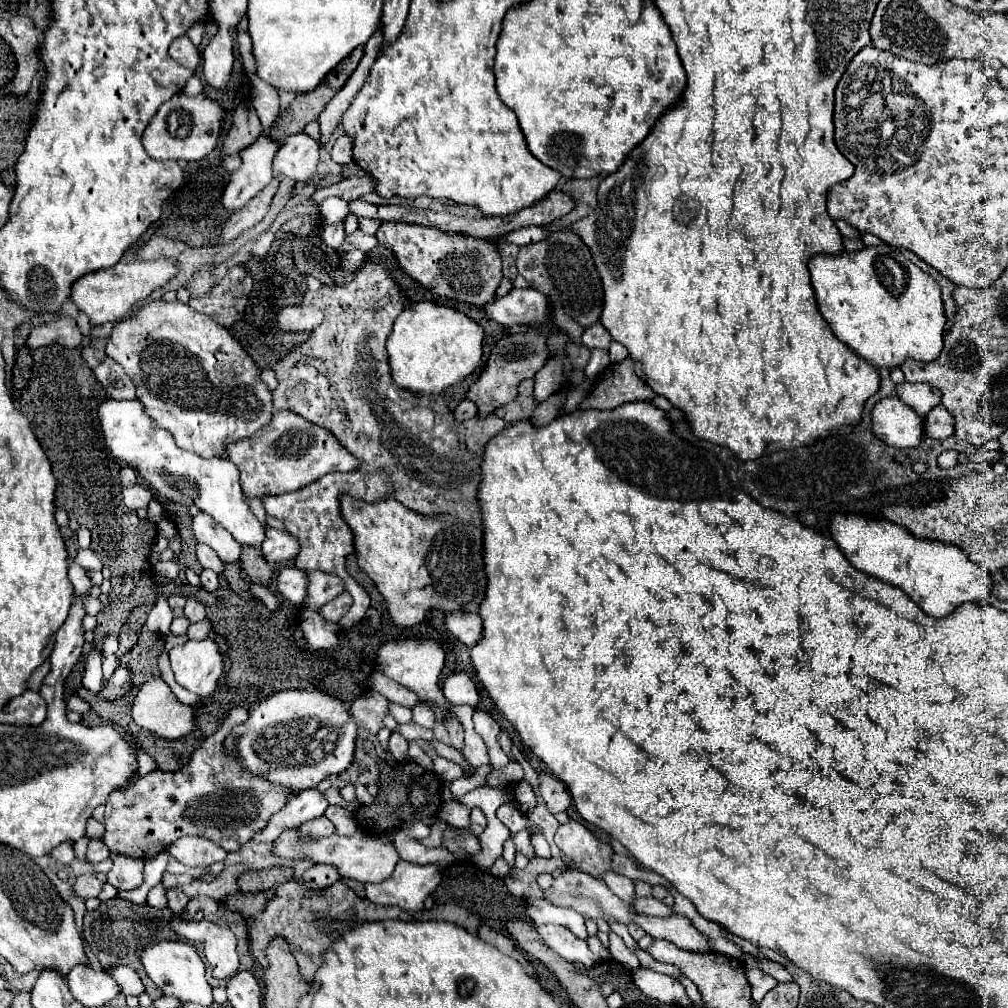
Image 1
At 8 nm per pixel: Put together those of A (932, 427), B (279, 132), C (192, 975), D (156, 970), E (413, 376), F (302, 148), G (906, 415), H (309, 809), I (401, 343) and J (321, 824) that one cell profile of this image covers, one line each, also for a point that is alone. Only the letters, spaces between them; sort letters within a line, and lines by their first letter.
A
B
C D
E I
F
G
H
J

